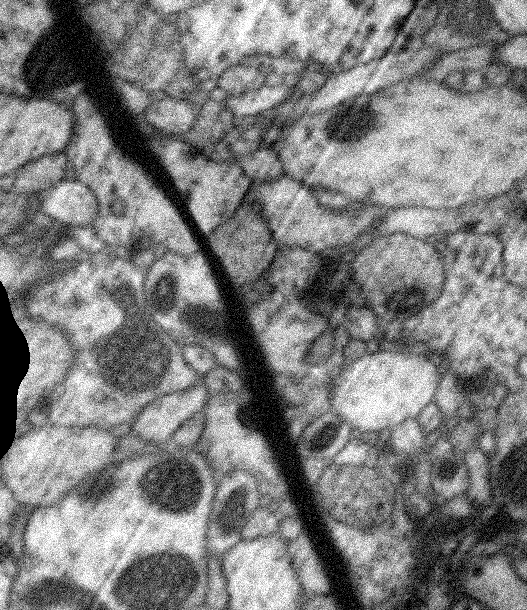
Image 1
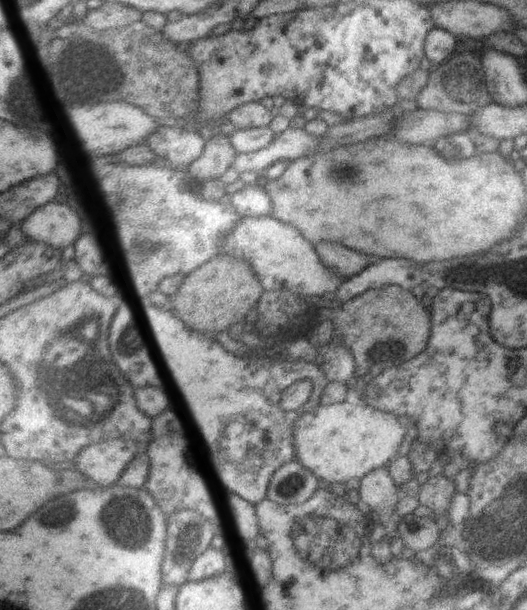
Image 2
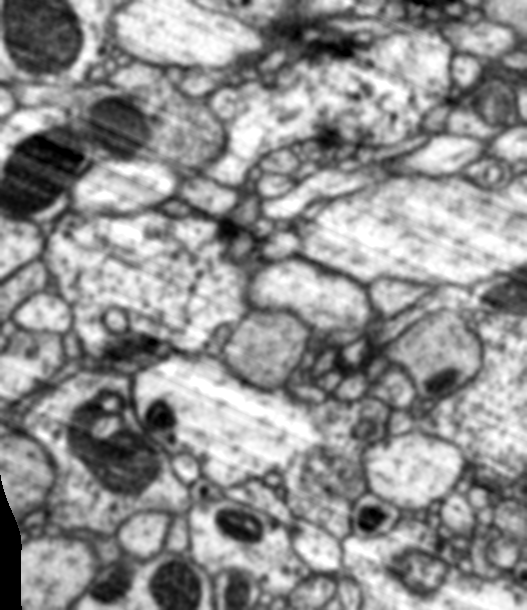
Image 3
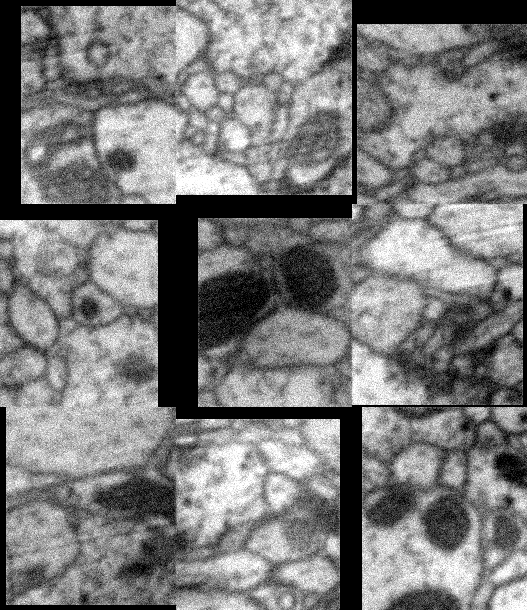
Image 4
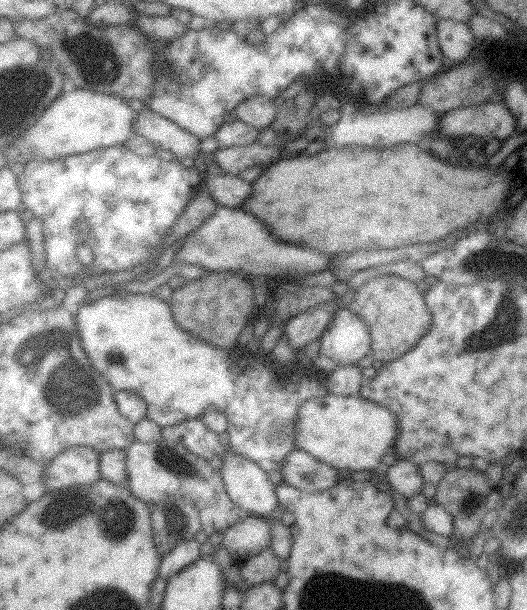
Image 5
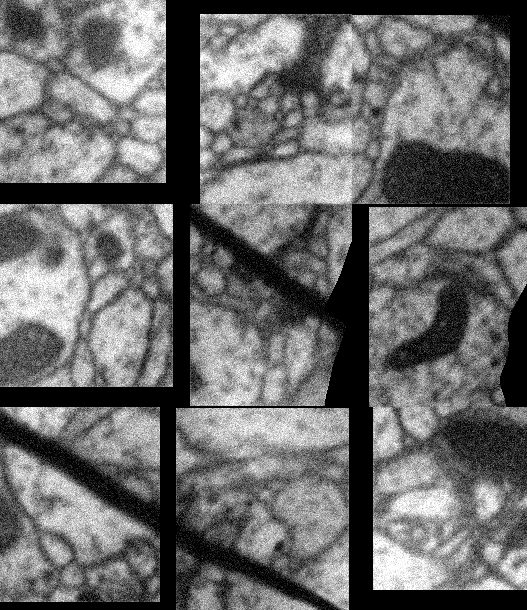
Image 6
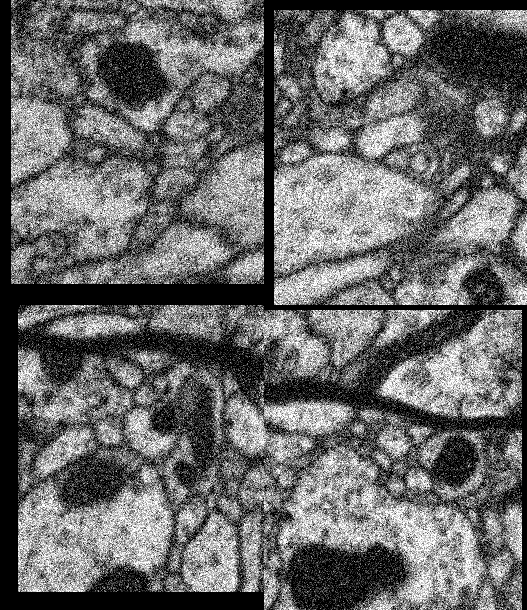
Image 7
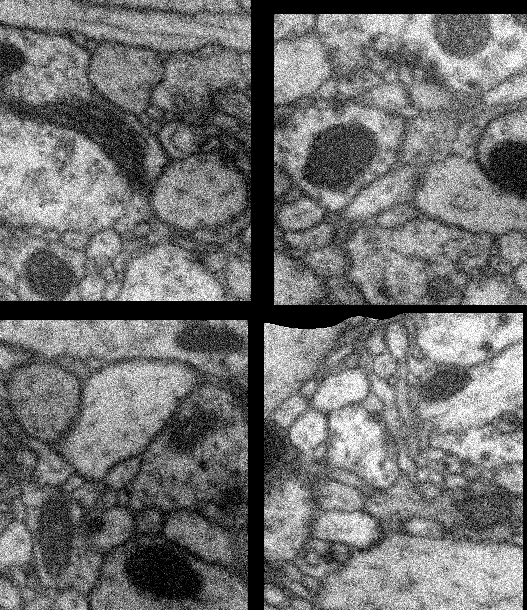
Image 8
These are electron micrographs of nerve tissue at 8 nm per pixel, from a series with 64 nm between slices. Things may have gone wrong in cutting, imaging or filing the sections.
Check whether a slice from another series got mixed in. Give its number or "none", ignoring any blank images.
none

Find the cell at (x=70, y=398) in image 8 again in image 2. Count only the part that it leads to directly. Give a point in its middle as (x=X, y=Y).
(x=200, y=299)

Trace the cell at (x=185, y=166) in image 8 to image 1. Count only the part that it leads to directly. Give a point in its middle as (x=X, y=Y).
(x=379, y=390)

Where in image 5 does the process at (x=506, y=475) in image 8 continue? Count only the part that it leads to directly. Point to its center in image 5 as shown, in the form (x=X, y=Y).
(x=257, y=112)

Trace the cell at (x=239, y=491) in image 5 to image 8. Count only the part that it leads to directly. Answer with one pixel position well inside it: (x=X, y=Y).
(x=13, y=550)

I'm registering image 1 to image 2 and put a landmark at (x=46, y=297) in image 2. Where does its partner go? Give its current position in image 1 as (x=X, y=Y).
(x=76, y=266)

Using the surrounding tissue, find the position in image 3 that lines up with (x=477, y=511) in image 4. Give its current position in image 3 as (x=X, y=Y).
(x=206, y=567)

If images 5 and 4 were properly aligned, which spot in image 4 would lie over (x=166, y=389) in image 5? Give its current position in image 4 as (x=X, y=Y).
(x=170, y=197)

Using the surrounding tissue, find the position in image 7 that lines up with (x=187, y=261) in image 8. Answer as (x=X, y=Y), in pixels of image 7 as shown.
(x=319, y=470)

